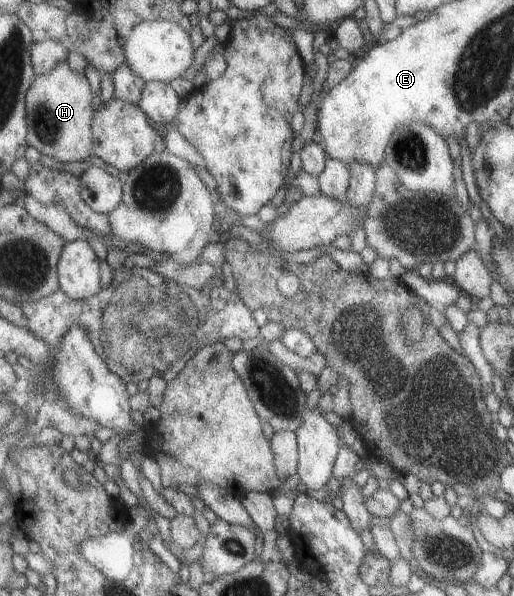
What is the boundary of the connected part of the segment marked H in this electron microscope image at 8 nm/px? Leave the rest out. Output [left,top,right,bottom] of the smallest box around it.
[26,63,93,163]

